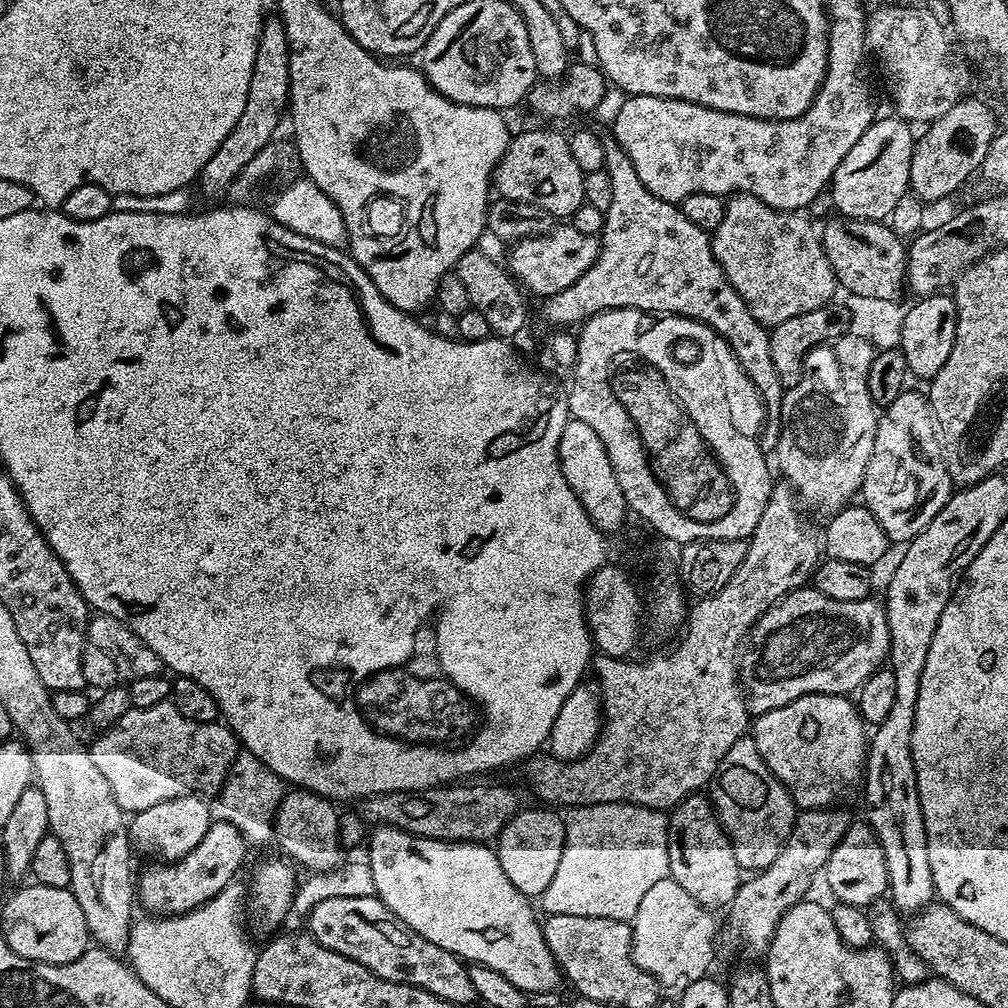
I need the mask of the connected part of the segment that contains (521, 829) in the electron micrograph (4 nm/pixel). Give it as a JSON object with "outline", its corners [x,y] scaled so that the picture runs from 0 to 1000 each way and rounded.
{"outline":[[[517,801],[497,821],[490,834],[490,844],[494,855],[498,855],[498,863],[502,863],[502,871],[506,871],[506,875],[510,875],[510,879],[525,891],[535,890],[546,871],[550,871],[550,863],[554,863],[560,842],[560,813],[543,801],[532,801],[536,802]]]}

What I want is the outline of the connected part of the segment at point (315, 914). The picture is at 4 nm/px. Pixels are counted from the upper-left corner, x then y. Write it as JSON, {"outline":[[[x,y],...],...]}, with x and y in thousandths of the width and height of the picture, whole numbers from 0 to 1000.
{"outline":[[[372,888],[367,890],[337,890],[325,891],[321,895],[315,895],[309,906],[304,909],[305,924],[316,937],[323,938],[323,942],[331,942],[375,966],[375,970],[383,970],[392,976],[409,976],[413,980],[423,982],[442,994],[450,994],[454,998],[460,996],[472,996],[474,985],[470,982],[470,974],[466,974],[464,956],[451,948],[448,944],[438,942],[438,938],[431,938],[419,927],[407,923],[403,915],[399,915],[388,903]]]}

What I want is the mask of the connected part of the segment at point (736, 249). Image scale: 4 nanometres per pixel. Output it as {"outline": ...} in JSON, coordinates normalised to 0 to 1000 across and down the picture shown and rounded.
{"outline":[[[730,192],[719,201],[716,221],[710,230],[705,231],[704,237],[712,264],[716,264],[724,284],[728,284],[730,291],[740,299],[744,312],[752,315],[754,321],[769,323],[780,319],[780,315],[788,315],[791,312],[800,312],[826,301],[825,293],[831,290],[828,270],[820,258],[811,227],[806,227],[798,212],[773,210],[752,196]]]}

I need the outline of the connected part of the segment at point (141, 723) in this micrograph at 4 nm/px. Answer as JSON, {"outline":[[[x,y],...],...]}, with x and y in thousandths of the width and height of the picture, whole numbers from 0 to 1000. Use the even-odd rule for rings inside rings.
{"outline":[[[169,696],[148,702],[132,701],[100,730],[103,731],[89,742],[93,760],[97,760],[97,764],[105,771],[105,776],[109,776],[109,784],[117,800],[127,808],[157,800],[157,796],[165,796],[169,792],[217,787],[236,747],[236,735],[229,722],[218,716],[188,716],[188,712],[181,712],[181,708],[177,708],[177,704]]]}

